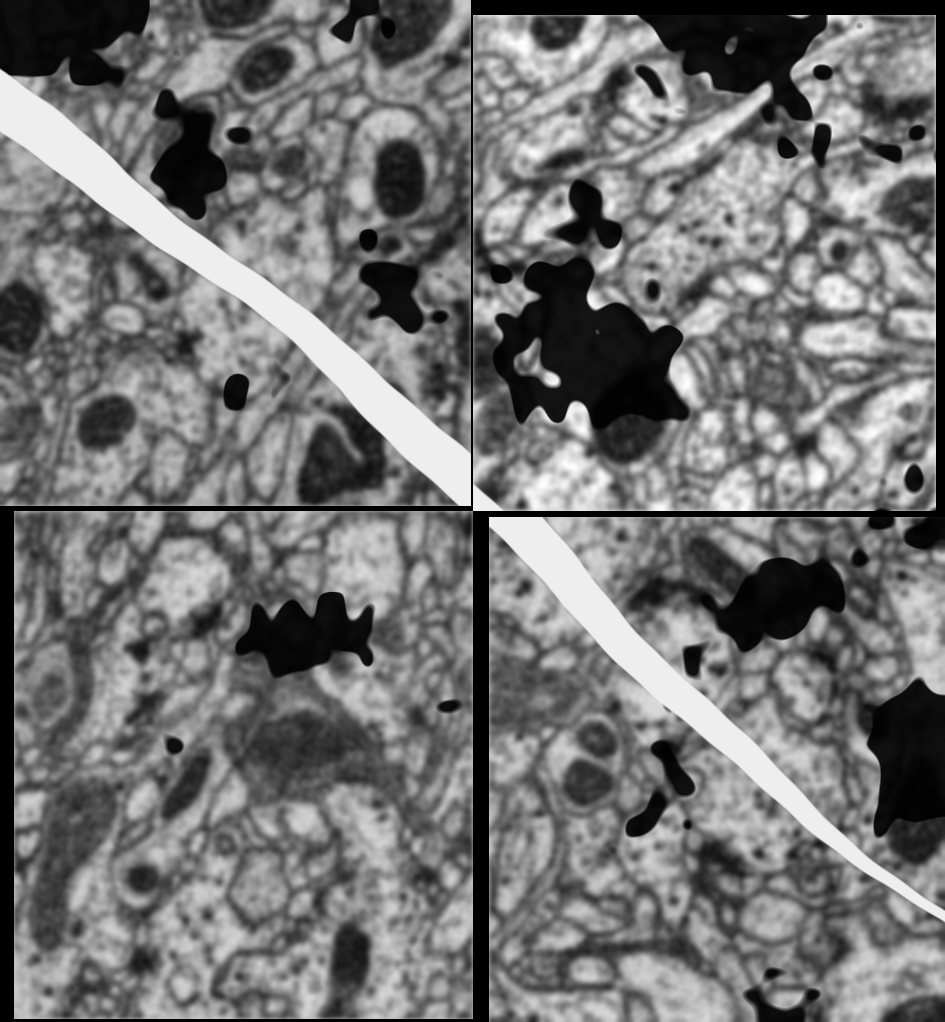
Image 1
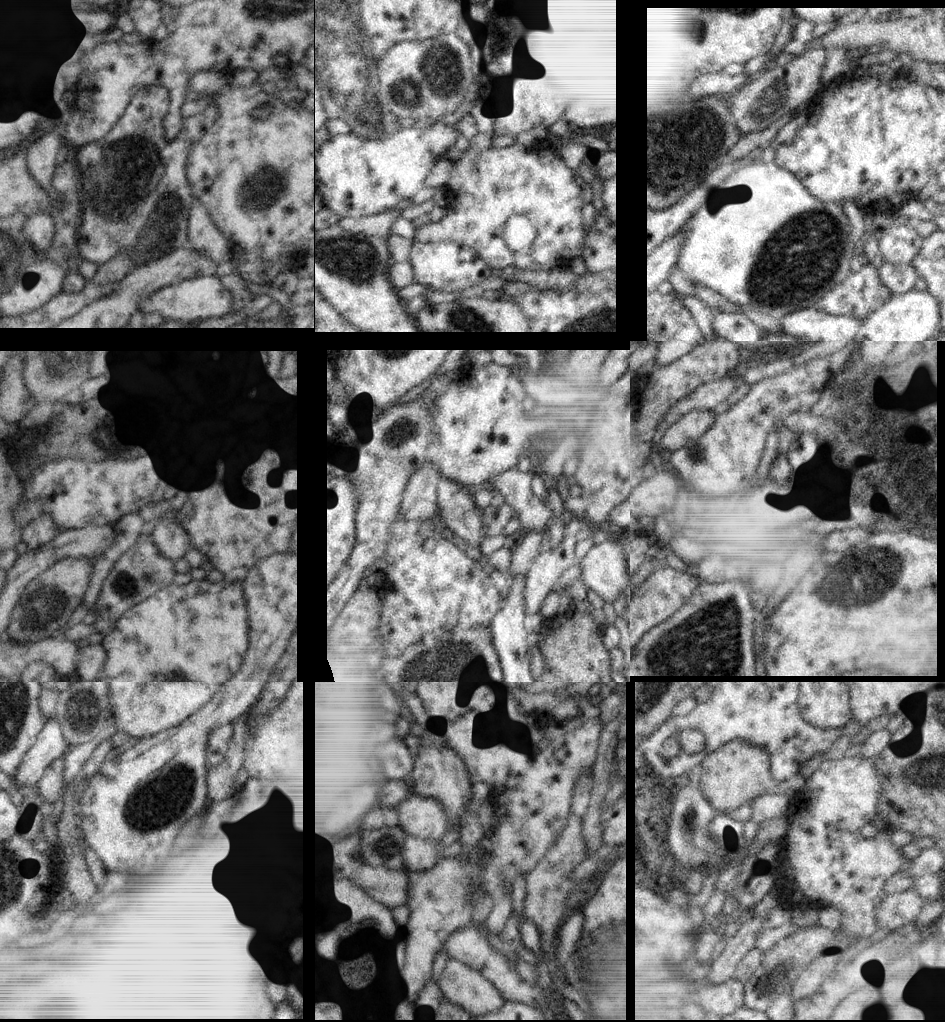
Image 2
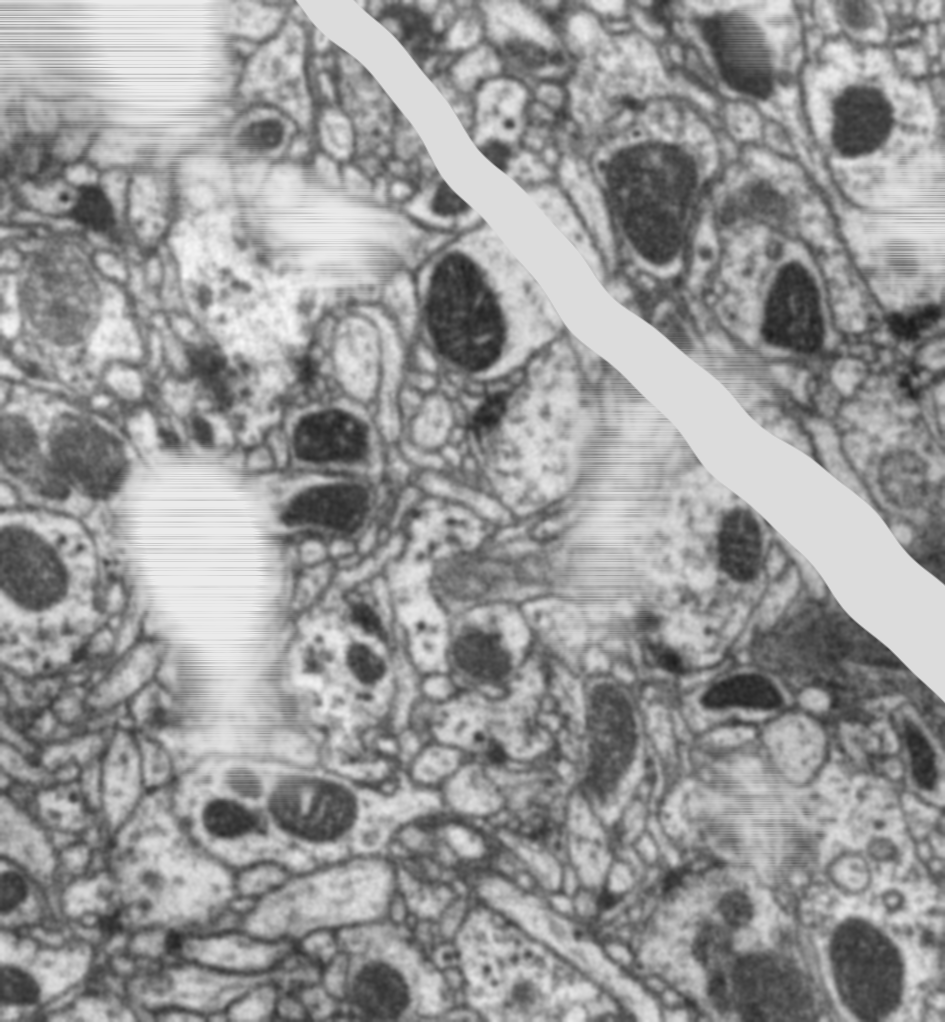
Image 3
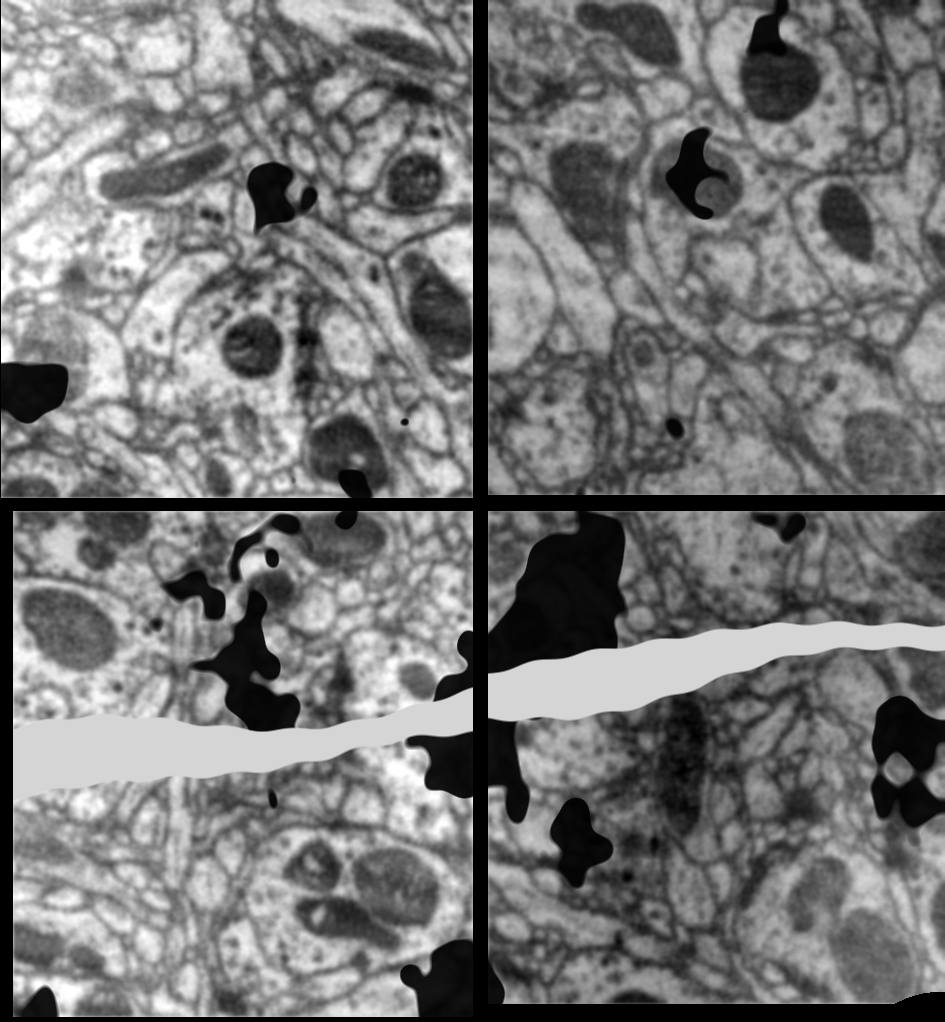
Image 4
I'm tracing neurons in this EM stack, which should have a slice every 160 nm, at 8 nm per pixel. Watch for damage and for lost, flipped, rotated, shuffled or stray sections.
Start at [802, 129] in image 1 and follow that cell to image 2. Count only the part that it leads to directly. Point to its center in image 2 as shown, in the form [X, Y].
[607, 568]

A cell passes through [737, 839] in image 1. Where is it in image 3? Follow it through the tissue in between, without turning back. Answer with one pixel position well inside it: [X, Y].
[339, 675]

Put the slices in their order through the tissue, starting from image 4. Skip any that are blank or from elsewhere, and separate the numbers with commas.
4, 3, 2, 1

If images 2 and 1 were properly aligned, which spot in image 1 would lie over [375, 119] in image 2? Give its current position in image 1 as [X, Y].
[614, 705]

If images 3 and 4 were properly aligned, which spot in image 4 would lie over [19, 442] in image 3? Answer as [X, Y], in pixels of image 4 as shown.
[48, 515]

